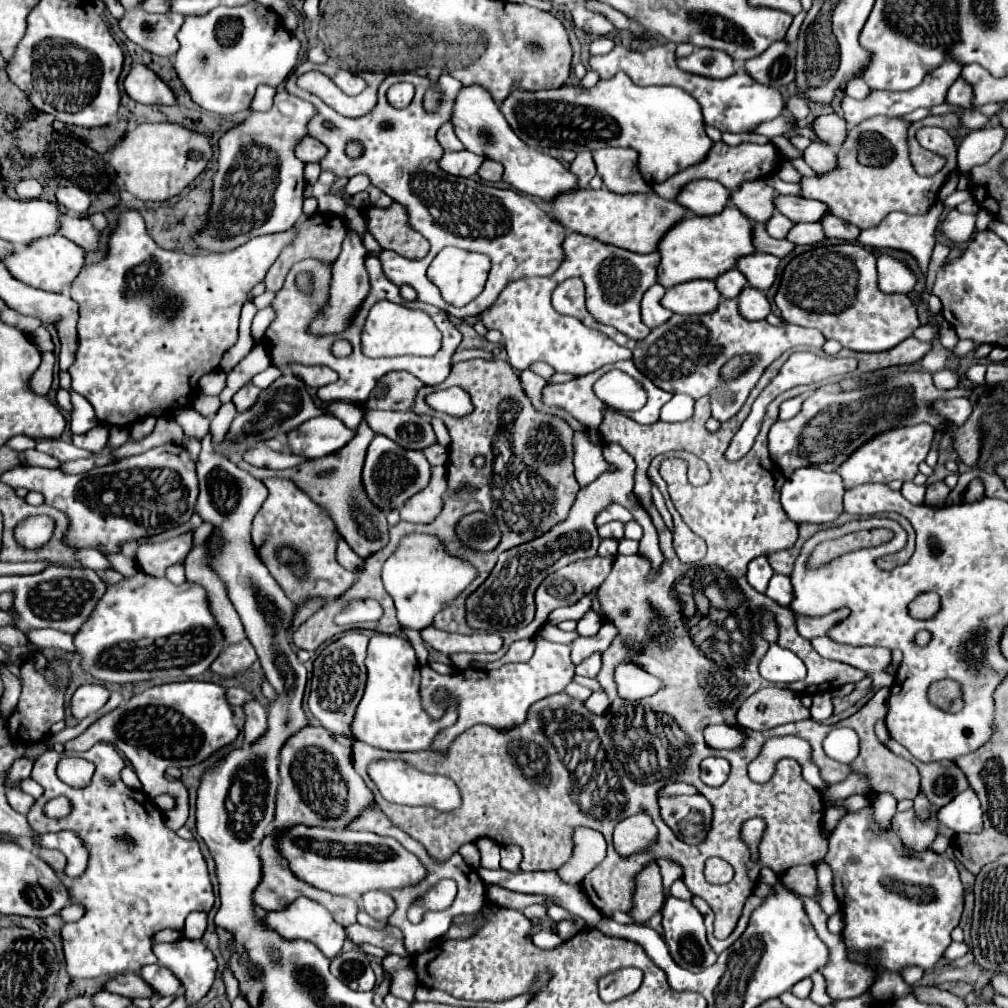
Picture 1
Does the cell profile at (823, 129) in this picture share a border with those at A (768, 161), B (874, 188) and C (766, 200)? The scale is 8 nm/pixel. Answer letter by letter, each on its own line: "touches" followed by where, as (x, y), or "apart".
A: apart
B: touches (845, 139)
C: apart

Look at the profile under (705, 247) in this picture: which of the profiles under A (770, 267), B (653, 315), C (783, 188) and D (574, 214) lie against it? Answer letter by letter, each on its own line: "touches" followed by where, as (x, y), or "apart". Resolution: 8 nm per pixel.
A: touches (744, 257)
B: touches (661, 284)
C: apart
D: touches (669, 230)

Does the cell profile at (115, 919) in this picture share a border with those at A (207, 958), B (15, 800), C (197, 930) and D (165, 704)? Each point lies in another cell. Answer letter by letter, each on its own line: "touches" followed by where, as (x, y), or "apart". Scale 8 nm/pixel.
A: touches (154, 952)
B: touches (30, 806)
C: touches (192, 912)
D: touches (111, 744)

